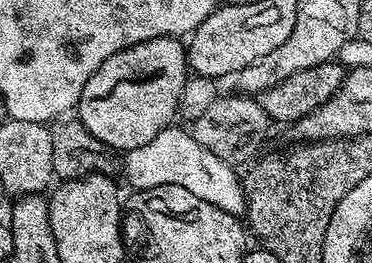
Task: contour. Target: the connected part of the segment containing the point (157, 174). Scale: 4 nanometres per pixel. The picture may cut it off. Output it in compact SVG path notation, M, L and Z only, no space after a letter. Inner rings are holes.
M172 126L161 130L153 142L137 146L137 150L126 153L122 160L123 172L132 189L182 186L189 190L189 194L201 198L201 202L209 202L234 216L242 217L247 211L240 173L235 173L238 171L232 165L221 162L217 154L209 154L209 150L205 150L186 127Z

